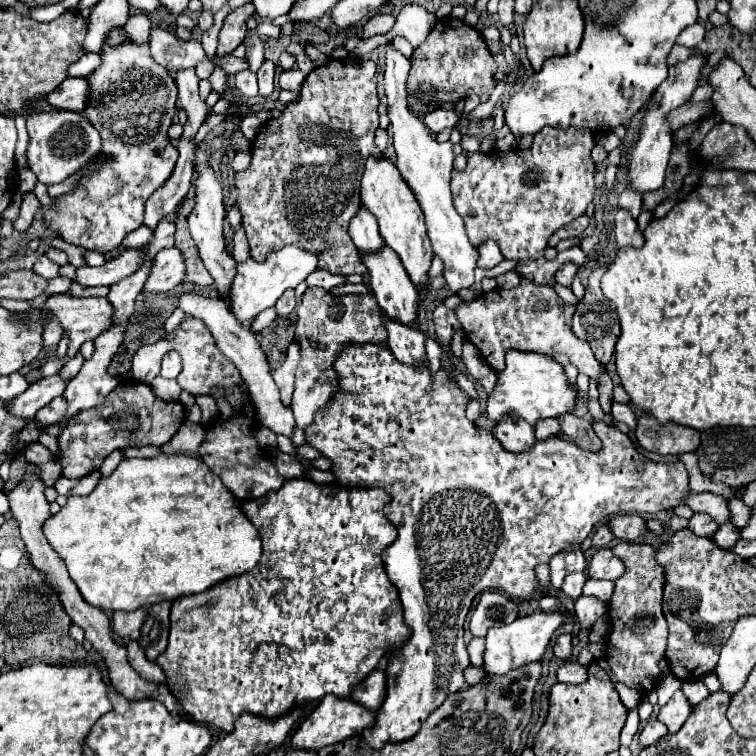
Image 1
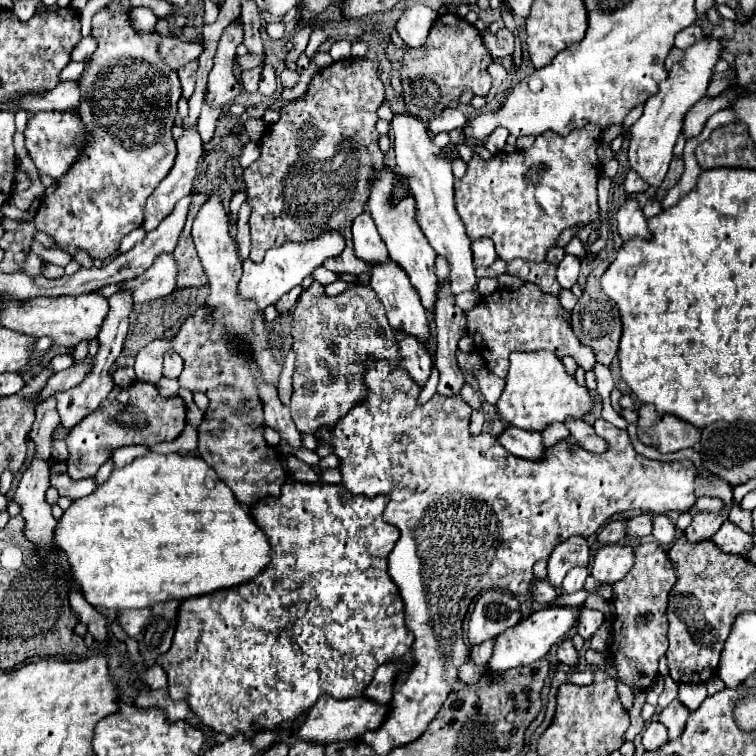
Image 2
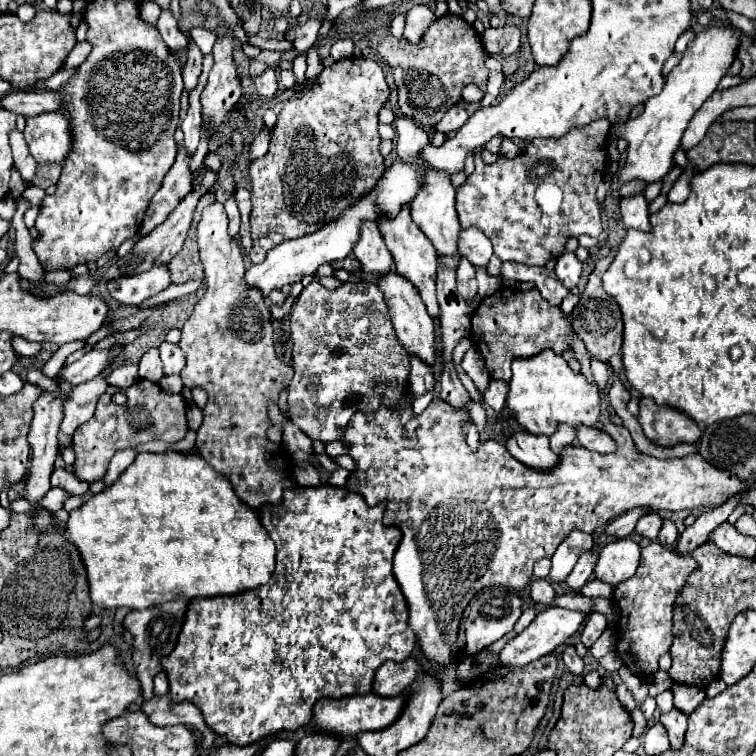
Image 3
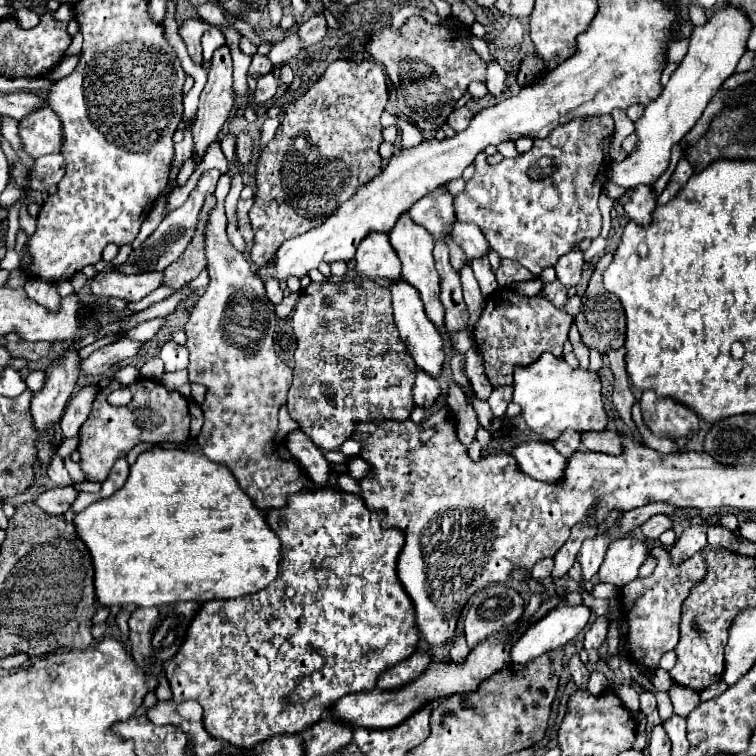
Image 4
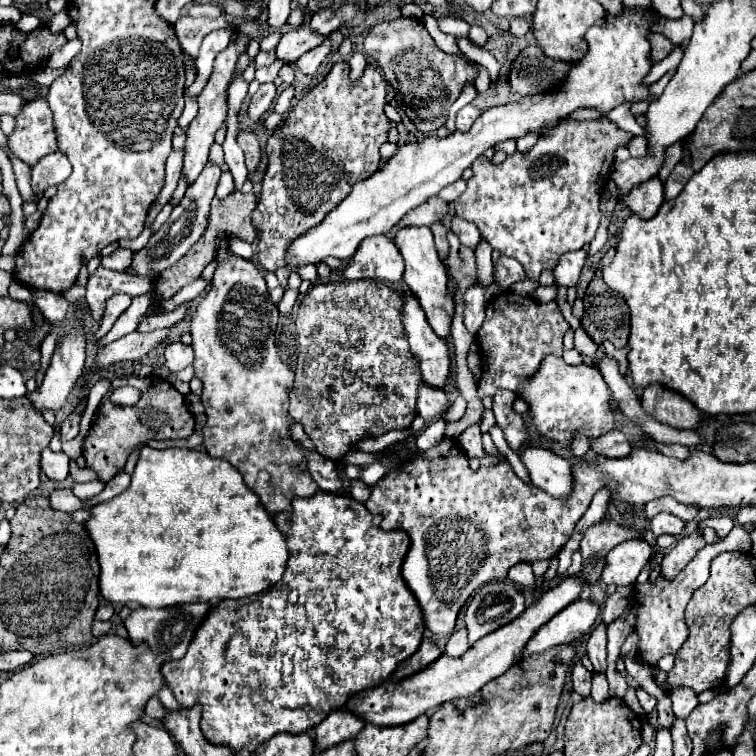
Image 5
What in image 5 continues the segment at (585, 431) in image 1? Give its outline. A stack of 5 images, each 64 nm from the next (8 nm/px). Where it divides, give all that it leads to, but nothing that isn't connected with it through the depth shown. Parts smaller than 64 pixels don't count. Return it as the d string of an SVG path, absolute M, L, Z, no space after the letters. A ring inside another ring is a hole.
M608 432L596 440L590 440L590 450L606 458L624 458L630 454L630 444L622 432Z

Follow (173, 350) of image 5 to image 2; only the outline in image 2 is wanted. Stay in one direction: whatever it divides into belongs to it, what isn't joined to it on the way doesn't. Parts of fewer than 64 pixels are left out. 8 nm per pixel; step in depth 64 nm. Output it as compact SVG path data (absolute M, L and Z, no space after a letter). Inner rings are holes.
M168 352L164 356L164 376L178 378L180 372L182 372L182 358L176 352Z

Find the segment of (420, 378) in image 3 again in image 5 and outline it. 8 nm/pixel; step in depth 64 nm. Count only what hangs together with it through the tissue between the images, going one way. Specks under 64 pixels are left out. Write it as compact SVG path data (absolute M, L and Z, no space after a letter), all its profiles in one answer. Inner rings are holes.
M420 382L420 392L418 392L418 414L426 420L432 422L434 418L442 416L448 410L448 400L442 388L428 388L428 384Z

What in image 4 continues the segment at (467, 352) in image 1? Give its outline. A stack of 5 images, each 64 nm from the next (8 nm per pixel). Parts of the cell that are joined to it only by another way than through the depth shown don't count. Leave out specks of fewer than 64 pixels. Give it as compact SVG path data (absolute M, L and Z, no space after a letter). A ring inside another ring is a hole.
M500 386L500 388L494 388L490 398L488 398L488 404L494 412L494 416L504 416L506 412L506 406L510 404L512 400L512 386Z

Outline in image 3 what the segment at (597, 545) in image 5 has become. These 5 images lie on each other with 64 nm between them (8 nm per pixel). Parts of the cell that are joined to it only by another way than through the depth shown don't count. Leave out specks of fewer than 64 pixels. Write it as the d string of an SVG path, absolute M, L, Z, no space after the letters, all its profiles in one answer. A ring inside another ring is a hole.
M594 552L582 554L580 560L578 560L578 564L574 566L574 570L568 574L568 578L564 582L566 588L578 592L590 580L590 576L594 572L594 566L596 566L596 560L598 560L598 554L594 554Z

